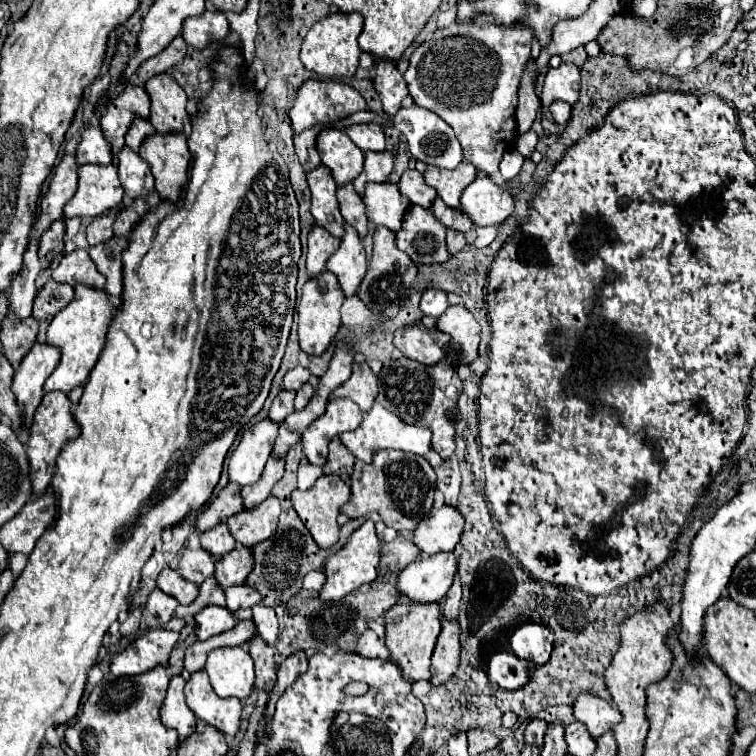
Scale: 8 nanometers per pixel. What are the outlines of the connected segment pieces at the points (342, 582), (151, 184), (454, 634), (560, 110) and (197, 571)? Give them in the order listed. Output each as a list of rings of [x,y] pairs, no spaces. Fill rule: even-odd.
[[[367,519],[347,541],[347,545],[331,555],[325,563],[325,575],[327,575],[327,583],[321,589],[319,597],[323,601],[339,601],[345,595],[353,593],[355,589],[359,589],[363,583],[371,583],[377,579],[379,575],[379,561],[381,561],[381,539],[377,537],[375,531],[375,523],[371,519]]]
[[[123,147],[119,153],[119,179],[129,199],[139,199],[155,191],[155,179],[149,165],[129,147]]]
[[[445,617],[441,621],[443,621],[443,629],[431,657],[431,673],[433,673],[431,685],[433,687],[439,687],[453,677],[453,673],[459,667],[459,653],[461,653],[459,623],[447,621]]]
[[[555,101],[551,107],[549,107],[551,115],[553,115],[553,121],[559,123],[559,125],[567,125],[569,119],[571,119],[571,105],[565,103],[565,101]]]
[[[185,549],[177,573],[195,585],[201,585],[207,577],[213,575],[215,561],[217,559],[213,559],[213,555],[205,549]]]

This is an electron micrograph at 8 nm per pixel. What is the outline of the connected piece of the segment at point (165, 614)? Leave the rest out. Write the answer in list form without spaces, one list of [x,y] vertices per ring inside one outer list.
[[[155,589],[149,595],[145,611],[143,611],[143,617],[141,617],[141,631],[157,629],[157,627],[165,625],[173,617],[173,611],[175,611],[177,605],[179,603],[171,595],[165,595],[163,591]]]

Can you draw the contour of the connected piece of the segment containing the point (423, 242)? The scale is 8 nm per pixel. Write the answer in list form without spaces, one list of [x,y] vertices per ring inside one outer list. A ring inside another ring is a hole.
[[[411,205],[401,231],[397,231],[397,247],[405,251],[413,263],[445,263],[451,259],[445,237],[447,227],[439,219],[433,219],[431,211]]]

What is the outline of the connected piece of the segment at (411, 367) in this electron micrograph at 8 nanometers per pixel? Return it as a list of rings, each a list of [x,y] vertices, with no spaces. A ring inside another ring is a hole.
[[[405,357],[391,361],[393,367],[383,367],[379,373],[377,403],[383,405],[387,411],[395,413],[405,423],[429,427],[433,431],[433,449],[443,459],[449,459],[455,451],[455,423],[461,419],[461,413],[457,409],[457,399],[449,399],[445,395],[445,389],[453,377],[451,365],[443,361],[435,365],[423,365]]]

